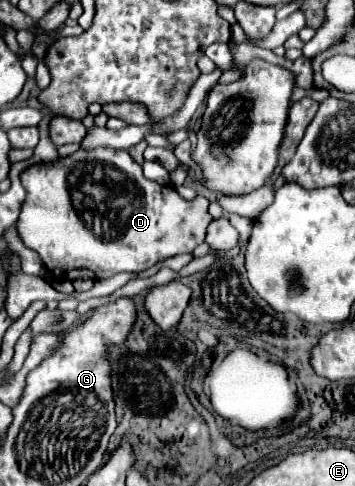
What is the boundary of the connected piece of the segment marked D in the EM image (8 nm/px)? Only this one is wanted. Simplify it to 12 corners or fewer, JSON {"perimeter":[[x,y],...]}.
{"perimeter":[[126,149],[22,171],[16,223],[54,279],[192,253],[208,199]]}

